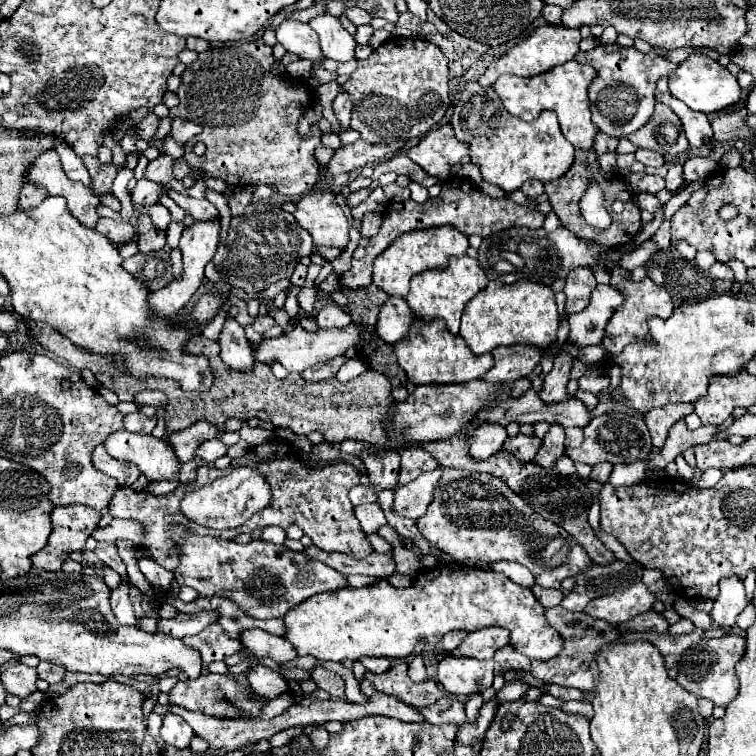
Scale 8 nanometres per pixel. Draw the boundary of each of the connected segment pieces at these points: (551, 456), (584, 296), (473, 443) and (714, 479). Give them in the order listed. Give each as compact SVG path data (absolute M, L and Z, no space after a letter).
M552 425L550 431L544 435L542 447L536 453L536 459L532 459L532 463L540 465L544 469L550 469L550 467L554 467L554 461L562 455L564 455L564 427Z
M574 269L568 273L566 277L566 285L564 285L564 293L566 293L566 313L578 313L582 311L588 301L592 291L596 289L596 279L592 275L592 269Z
M486 423L486 425L478 427L472 433L472 437L466 439L468 453L470 453L472 459L484 461L490 455L500 451L504 439L506 439L506 429L502 425L490 425L490 423Z
M708 469L708 471L702 473L702 477L700 477L700 481L698 481L698 487L714 487L714 485L720 481L720 477L722 477L720 471Z

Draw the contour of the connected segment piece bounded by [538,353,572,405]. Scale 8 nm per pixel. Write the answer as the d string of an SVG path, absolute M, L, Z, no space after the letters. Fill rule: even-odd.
M560 353L554 359L554 367L544 377L544 387L538 393L544 403L552 405L552 403L560 403L560 401L568 399L566 383L568 383L568 375L570 375L570 363L572 363L572 357L566 353Z

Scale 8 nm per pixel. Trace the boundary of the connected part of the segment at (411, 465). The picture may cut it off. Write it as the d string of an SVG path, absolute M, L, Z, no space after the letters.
M404 449L402 451L402 469L400 469L400 485L410 483L414 477L426 473L426 471L434 471L438 467L436 459L432 455L428 455L422 449Z

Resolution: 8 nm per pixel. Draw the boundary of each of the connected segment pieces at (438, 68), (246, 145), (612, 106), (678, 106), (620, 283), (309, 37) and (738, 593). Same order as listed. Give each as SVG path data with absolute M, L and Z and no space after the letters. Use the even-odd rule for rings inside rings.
M390 37L382 43L368 59L358 61L358 69L352 77L342 85L344 91L352 97L352 119L350 127L360 133L368 143L394 143L396 139L408 141L416 137L424 137L428 131L438 127L440 119L446 115L450 99L448 99L448 59L428 39L422 37Z
M240 41L234 45L220 45L212 47L198 55L198 59L186 67L182 73L182 85L176 91L180 105L170 109L170 117L182 117L188 121L194 121L202 125L202 133L190 139L184 149L184 159L190 167L202 171L206 177L226 181L234 187L248 187L248 185L270 185L276 193L296 197L306 195L314 189L314 185L320 181L320 167L314 159L314 149L320 145L322 131L318 125L310 127L308 135L300 135L296 131L296 121L300 121L300 115L312 105L314 97L308 95L308 89L302 83L292 83L284 75L272 73L274 65L272 47L264 45L262 41ZM204 141L206 153L202 157L196 157L192 153L192 147Z
M618 43L598 45L592 51L578 53L578 63L592 65L596 69L596 79L590 83L588 95L592 101L592 123L606 135L628 137L648 123L654 111L654 89L660 77L672 75L678 63L664 59L656 53L640 53L634 47L622 47Z
M656 90L655 98L670 107L680 117L680 121L684 125L684 131L686 131L686 137L688 137L692 147L700 147L700 145L704 145L706 141L712 139L712 127L710 127L710 121L708 121L706 115L692 111L680 99L674 99L669 92L661 93Z
M614 269L612 271L612 279L610 279L610 285L616 287L618 291L622 291L624 295L624 303L614 311L614 315L610 317L608 325L606 325L606 331L604 331L604 339L602 339L602 345L608 353L612 355L618 355L626 345L630 343L636 343L636 341L642 341L648 337L648 317L660 317L660 319L668 319L672 315L672 297L670 293L656 285L652 279L642 279L642 281L634 281L630 279L630 275L622 269Z
M284 21L278 29L276 29L276 37L278 37L278 43L284 45L286 51L290 53L296 53L300 55L302 59L308 59L314 63L312 67L312 77L324 85L324 83L330 83L334 81L338 75L330 75L330 71L322 69L322 61L324 61L324 55L320 51L320 41L318 41L318 35L316 31L306 25L306 23L300 23L300 21Z
M726 577L720 581L720 595L714 599L714 609L710 611L710 617L714 625L732 627L746 605L748 601L744 593L744 583L738 577Z

